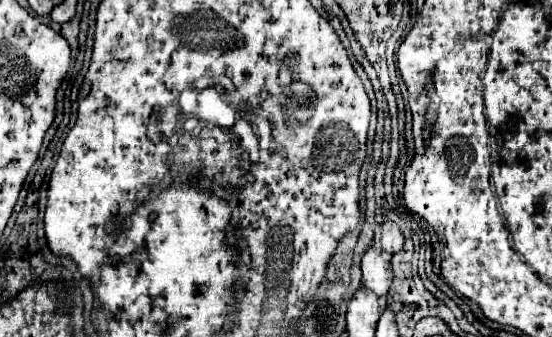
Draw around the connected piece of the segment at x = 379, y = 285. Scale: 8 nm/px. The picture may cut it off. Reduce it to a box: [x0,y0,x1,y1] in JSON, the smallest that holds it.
[362,245,392,295]

